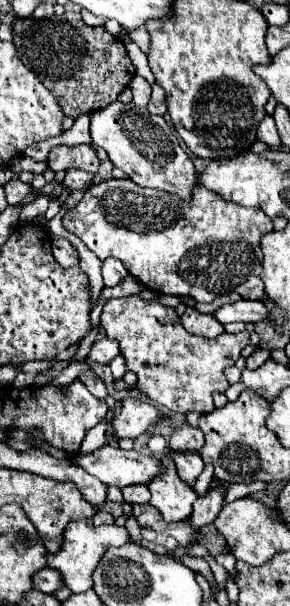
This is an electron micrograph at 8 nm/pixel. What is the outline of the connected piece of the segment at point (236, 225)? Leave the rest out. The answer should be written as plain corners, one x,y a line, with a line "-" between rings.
109,179
93,185
79,205
63,217
63,225
101,261
107,257
119,259
139,283
155,293
177,295
183,299
191,297
201,303
211,303
215,297
231,291
239,293
243,299
265,299
261,281
261,237
273,231
273,221
261,209
225,203
225,199
221,199
217,193
205,191
205,187
197,187
193,193
193,203
185,203
167,191
137,187
131,179

